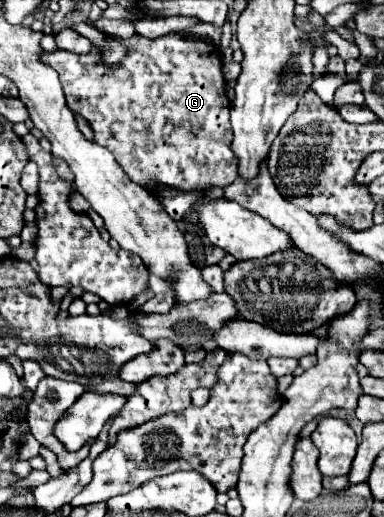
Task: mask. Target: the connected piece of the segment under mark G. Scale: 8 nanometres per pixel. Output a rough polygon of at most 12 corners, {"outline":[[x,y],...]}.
{"outline":[[216,44],[42,52],[132,182],[236,180]]}

